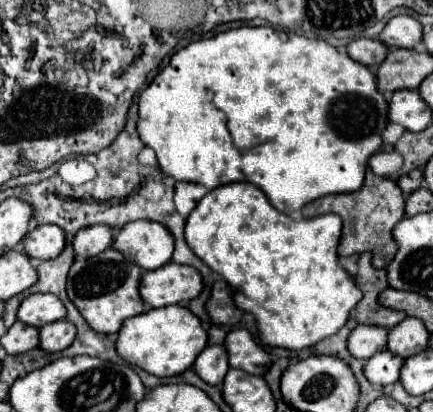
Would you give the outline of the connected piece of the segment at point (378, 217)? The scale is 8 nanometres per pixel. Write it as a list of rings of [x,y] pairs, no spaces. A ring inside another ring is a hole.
[[[368,168],[364,186],[360,190],[356,190],[354,194],[324,196],[324,198],[314,200],[302,208],[304,218],[328,214],[328,212],[340,214],[340,218],[344,222],[344,236],[338,246],[340,256],[352,256],[352,254],[362,254],[362,252],[370,250],[372,252],[372,266],[386,268],[388,262],[392,262],[392,258],[396,256],[396,242],[392,238],[392,230],[404,218],[404,194],[394,180],[376,176]]]

